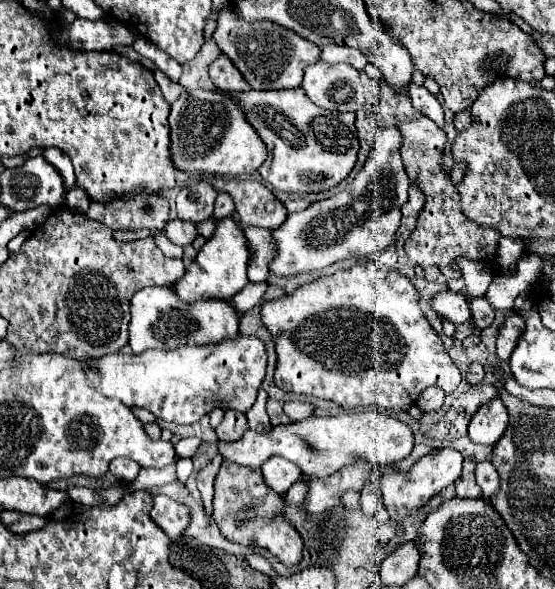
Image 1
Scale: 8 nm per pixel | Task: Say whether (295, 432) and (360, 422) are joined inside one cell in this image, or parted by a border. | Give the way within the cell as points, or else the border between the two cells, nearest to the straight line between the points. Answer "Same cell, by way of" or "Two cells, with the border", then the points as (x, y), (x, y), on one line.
Same cell, by way of (328, 441)

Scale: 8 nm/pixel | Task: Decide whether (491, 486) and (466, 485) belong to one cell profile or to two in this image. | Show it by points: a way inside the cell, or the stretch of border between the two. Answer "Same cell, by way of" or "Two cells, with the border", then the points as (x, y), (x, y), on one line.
Two cells, with the border (477, 463), (475, 470), (475, 478), (478, 482), (479, 488), (481, 489), (483, 496)

